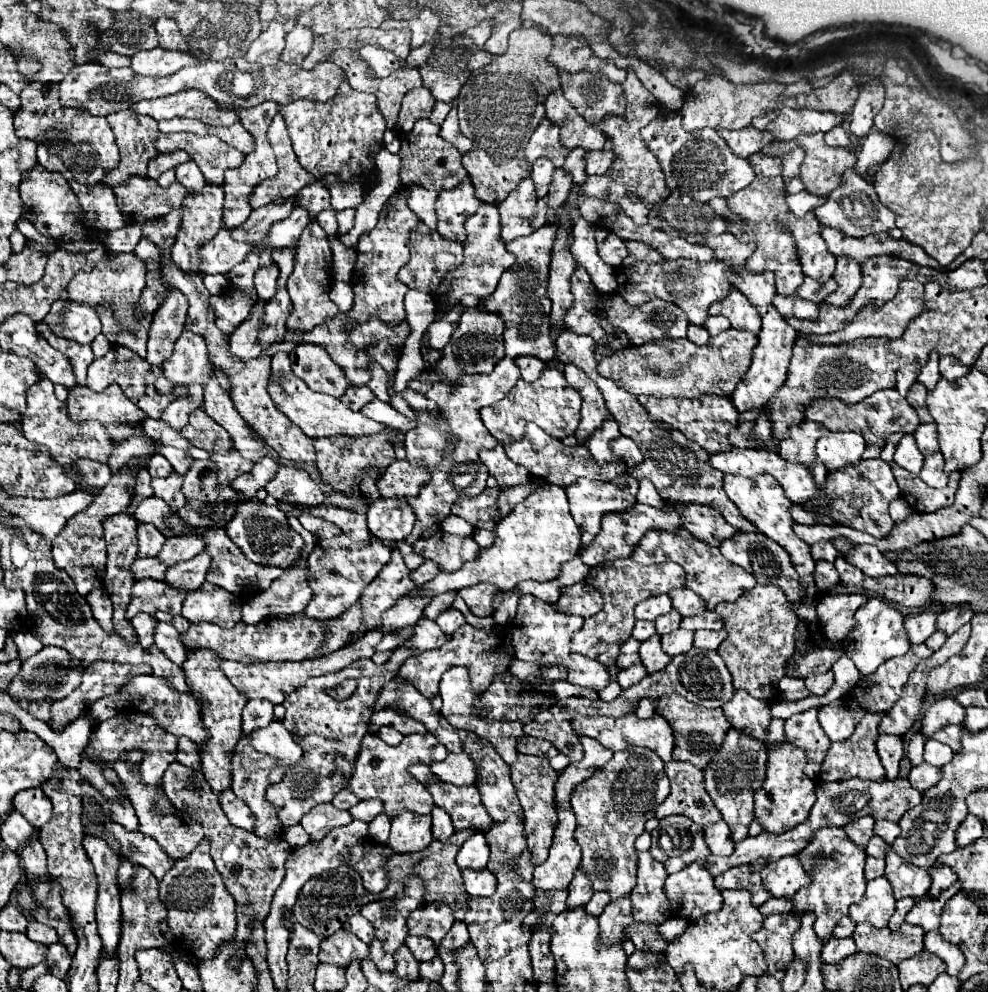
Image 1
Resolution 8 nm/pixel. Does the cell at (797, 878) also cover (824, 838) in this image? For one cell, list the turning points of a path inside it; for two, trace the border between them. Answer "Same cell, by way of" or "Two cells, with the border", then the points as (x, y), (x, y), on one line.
Two cells, with the border (791, 900), (796, 895), (796, 892), (812, 885), (811, 876), (804, 870), (803, 864), (797, 856)

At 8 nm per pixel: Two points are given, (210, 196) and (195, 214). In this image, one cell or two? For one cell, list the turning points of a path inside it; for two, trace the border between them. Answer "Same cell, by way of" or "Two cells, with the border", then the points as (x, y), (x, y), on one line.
Same cell, by way of (208, 209)

